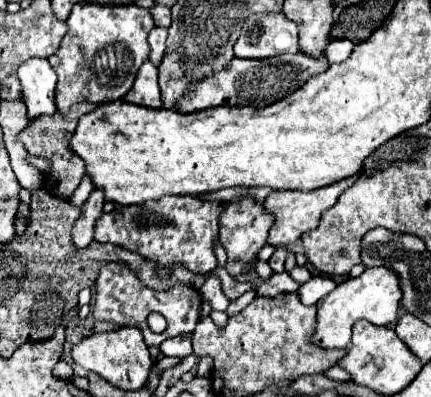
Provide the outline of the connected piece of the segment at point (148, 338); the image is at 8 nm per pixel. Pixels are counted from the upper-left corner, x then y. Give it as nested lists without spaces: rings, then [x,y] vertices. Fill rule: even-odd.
[[[106,263],[100,269],[100,275],[96,279],[96,291],[94,291],[94,301],[92,301],[92,315],[98,321],[114,321],[116,325],[132,323],[140,327],[144,333],[146,345],[160,345],[166,339],[178,337],[192,333],[198,319],[200,319],[200,293],[192,285],[174,285],[168,291],[154,291],[136,277],[136,273],[126,265],[126,263]],[[150,313],[160,313],[168,321],[168,329],[164,333],[154,333],[148,325],[148,315]]]

